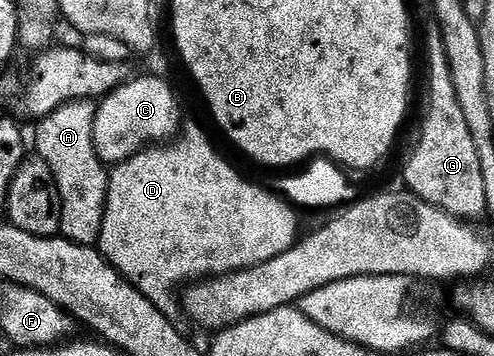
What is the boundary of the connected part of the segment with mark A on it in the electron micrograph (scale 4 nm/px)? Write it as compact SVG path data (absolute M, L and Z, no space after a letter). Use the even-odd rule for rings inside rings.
M92 100L70 101L52 114L38 122L35 137L36 154L49 161L49 169L53 169L53 177L57 181L57 189L61 197L61 229L59 235L73 241L77 245L94 247L101 237L101 225L105 221L107 209L108 168L99 159L96 146L93 145L93 122L96 121L97 105Z

